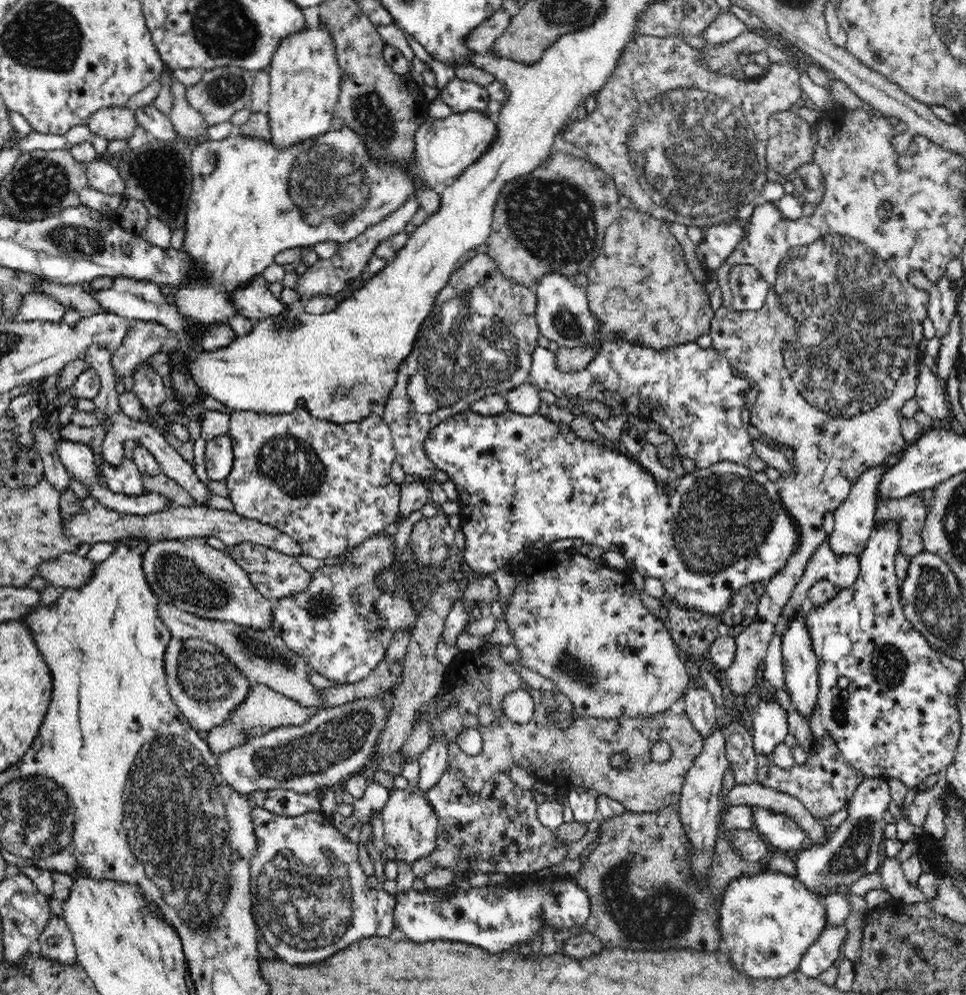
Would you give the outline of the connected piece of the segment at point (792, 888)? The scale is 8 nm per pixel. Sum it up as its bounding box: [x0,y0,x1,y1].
[719,870,828,979]

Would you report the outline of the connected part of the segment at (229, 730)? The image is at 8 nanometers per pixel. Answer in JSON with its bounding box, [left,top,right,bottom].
[203,683,320,757]

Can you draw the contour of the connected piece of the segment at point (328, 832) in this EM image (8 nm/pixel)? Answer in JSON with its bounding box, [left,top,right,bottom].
[250,807,401,964]

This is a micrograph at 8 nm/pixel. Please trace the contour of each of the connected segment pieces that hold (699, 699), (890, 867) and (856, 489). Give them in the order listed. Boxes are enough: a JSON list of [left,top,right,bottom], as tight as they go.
[[684,685,720,737],[881,855,929,904],[828,465,887,557]]

